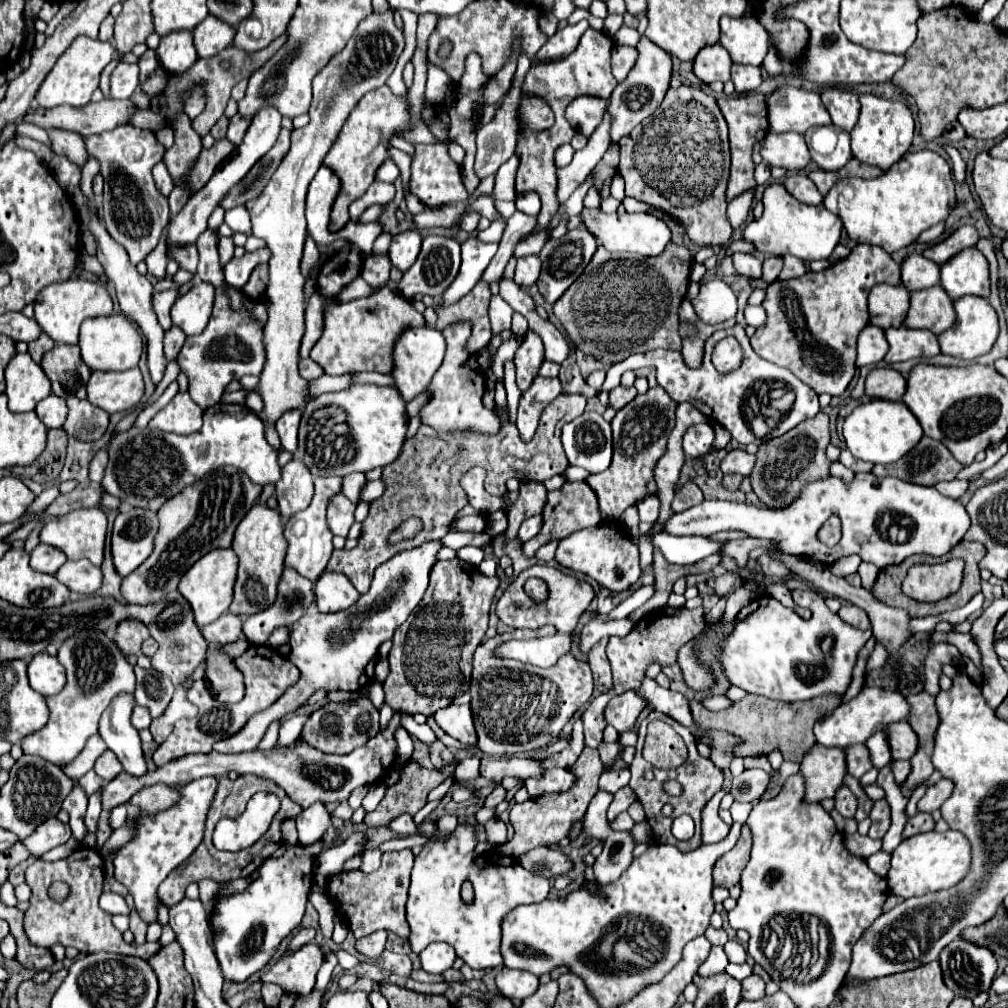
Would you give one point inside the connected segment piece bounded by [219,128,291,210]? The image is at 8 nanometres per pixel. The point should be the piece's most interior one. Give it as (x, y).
(257, 178)

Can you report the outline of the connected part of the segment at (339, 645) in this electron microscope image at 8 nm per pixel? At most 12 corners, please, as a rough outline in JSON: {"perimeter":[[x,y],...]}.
{"perimeter":[[443,544],[377,566],[367,594],[291,628],[301,670],[275,704],[217,742],[251,752],[317,690],[361,690],[377,650],[421,602]]}

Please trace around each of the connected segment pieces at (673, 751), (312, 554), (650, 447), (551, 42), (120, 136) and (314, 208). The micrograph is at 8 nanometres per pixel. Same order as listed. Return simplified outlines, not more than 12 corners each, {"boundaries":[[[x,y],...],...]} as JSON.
{"boundaries":[[[649,722],[643,758],[655,768],[677,768],[688,757],[679,734]],[[315,478],[285,524],[285,568],[317,580],[333,552],[327,506],[341,478]],[[661,386],[611,420],[613,462],[587,478],[603,520],[655,494],[675,426]],[[587,20],[565,26],[545,42],[535,58],[559,60],[575,50]],[[133,126],[89,136],[101,218],[131,264],[169,222],[151,174],[165,146]],[[321,166],[309,184],[307,230],[319,244],[328,230],[339,192],[337,176]]]}

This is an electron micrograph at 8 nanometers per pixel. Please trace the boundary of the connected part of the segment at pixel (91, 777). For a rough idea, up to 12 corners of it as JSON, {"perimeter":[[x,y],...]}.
{"perimeter":[[89,770],[79,782],[85,792],[91,794],[103,786],[93,770]]}

